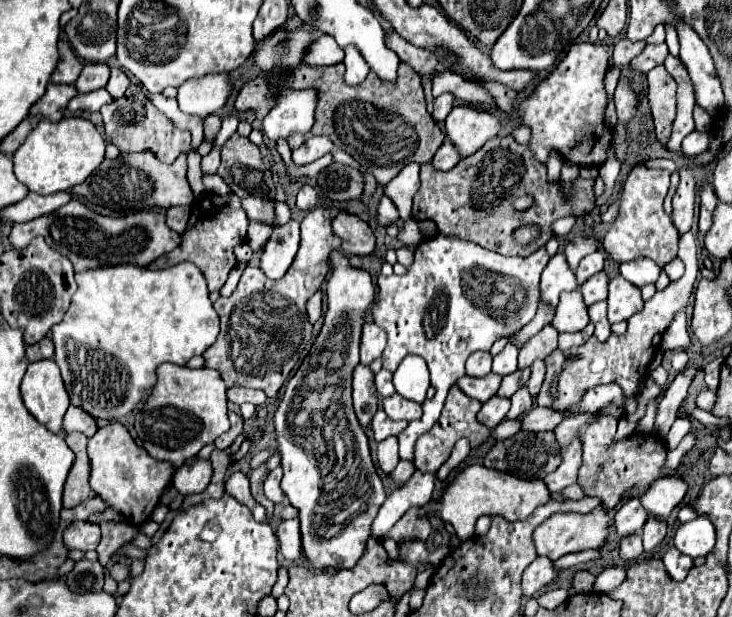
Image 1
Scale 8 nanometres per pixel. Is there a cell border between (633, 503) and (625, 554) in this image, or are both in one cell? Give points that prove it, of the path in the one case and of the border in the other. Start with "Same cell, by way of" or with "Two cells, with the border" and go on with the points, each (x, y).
Two cells, with the border (621, 539), (624, 536), (631, 536), (635, 533), (641, 533)

